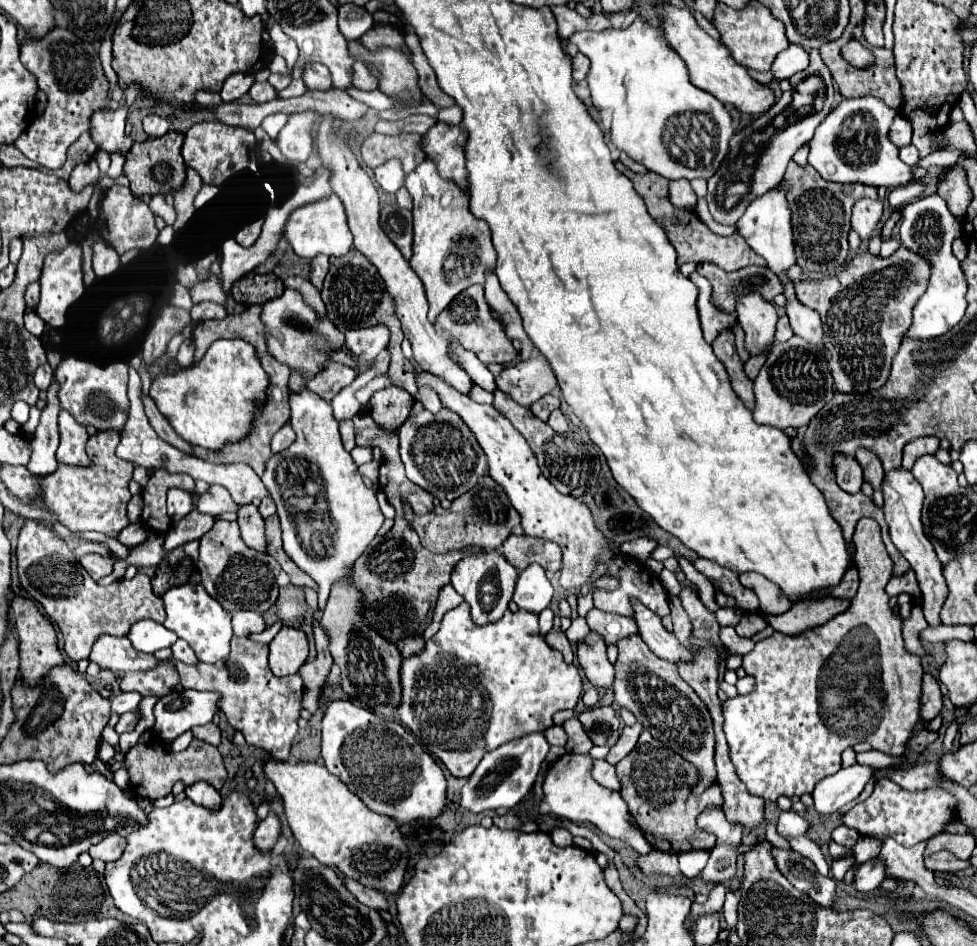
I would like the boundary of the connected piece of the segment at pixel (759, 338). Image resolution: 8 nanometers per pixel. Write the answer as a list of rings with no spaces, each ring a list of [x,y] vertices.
[[[758,293],[740,295],[736,303],[738,323],[746,333],[746,349],[756,355],[774,343],[776,331],[776,309]]]

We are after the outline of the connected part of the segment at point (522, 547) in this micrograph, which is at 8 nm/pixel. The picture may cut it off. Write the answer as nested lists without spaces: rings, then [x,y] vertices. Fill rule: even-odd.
[[[510,535],[502,545],[502,553],[506,553],[506,559],[518,569],[540,563],[548,573],[556,573],[562,565],[562,549],[556,543],[540,537]]]

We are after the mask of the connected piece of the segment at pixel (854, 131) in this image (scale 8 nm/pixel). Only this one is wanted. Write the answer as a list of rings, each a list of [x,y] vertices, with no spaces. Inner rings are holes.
[[[864,95],[842,99],[824,119],[824,123],[816,129],[810,145],[808,163],[828,181],[836,183],[866,183],[872,187],[888,187],[896,189],[908,185],[914,177],[912,171],[916,167],[928,169],[933,166],[953,166],[961,156],[959,150],[939,150],[920,159],[914,167],[906,165],[900,155],[898,147],[890,141],[890,125],[896,117],[896,109],[888,107],[882,99]]]

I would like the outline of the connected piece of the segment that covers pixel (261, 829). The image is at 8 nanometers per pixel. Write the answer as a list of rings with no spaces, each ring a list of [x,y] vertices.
[[[268,813],[268,817],[264,821],[260,821],[256,833],[254,833],[254,841],[256,841],[256,847],[262,849],[262,851],[270,851],[278,837],[280,837],[280,819],[276,813]]]

